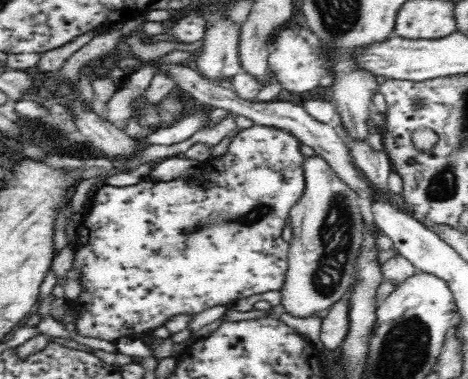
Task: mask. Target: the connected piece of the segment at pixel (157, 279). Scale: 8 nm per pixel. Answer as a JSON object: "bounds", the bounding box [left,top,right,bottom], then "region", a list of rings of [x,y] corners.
{"bounds":[71,124,306,343],"region":[[[255,124],[237,134],[232,139],[225,154],[211,156],[202,162],[201,179],[196,179],[196,177],[183,179],[181,177],[181,179],[173,179],[173,181],[159,181],[146,178],[133,185],[124,187],[103,186],[99,189],[76,231],[77,247],[74,262],[71,265],[71,268],[77,272],[77,283],[80,285],[80,293],[77,299],[73,299],[71,303],[71,312],[75,316],[75,323],[73,324],[75,331],[83,337],[97,337],[97,339],[105,339],[105,341],[113,343],[122,337],[142,339],[145,334],[151,333],[158,327],[165,326],[165,323],[176,315],[194,317],[216,305],[225,305],[225,307],[231,308],[236,304],[236,301],[251,297],[251,295],[275,291],[275,289],[280,290],[285,283],[290,246],[281,235],[283,235],[283,229],[289,225],[287,219],[290,209],[301,199],[306,189],[303,168],[301,167],[304,156],[299,150],[300,144],[297,138],[291,136],[285,130]]]}

